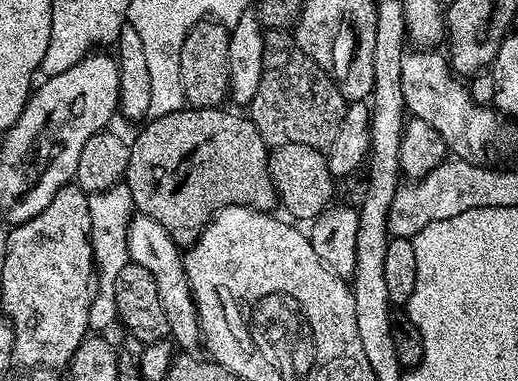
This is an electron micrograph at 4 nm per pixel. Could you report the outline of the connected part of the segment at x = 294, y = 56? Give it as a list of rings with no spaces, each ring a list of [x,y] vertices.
[[[281,29],[265,30],[266,42],[264,43],[264,55],[262,56],[262,78],[258,93],[254,96],[253,108],[258,108],[259,122],[274,121],[274,125],[265,126],[264,133],[267,138],[275,142],[300,143],[313,149],[325,150],[329,147],[336,135],[340,132],[341,124],[344,123],[344,117],[348,102],[338,89],[334,78],[330,76],[327,70],[308,56],[303,49],[298,48],[294,43],[293,36],[289,32]]]

